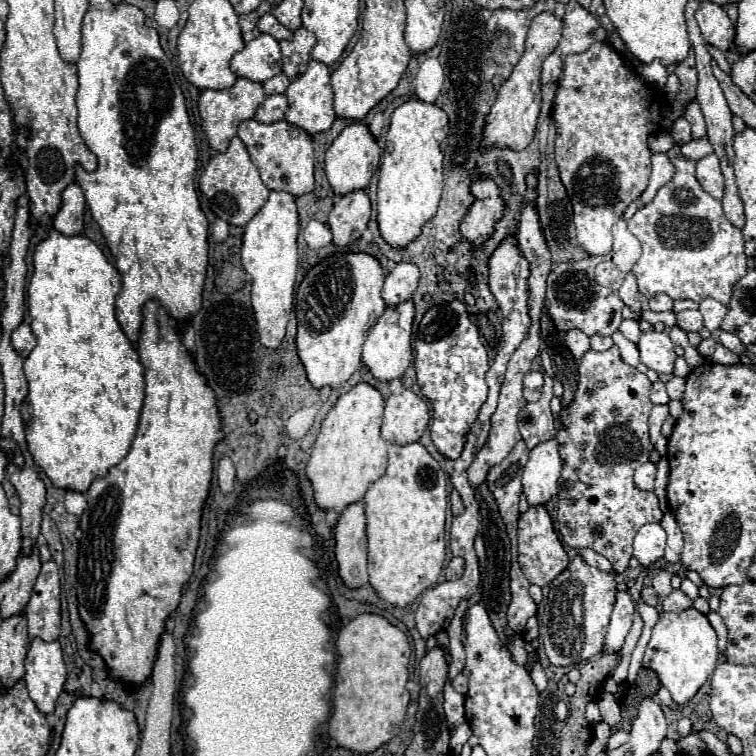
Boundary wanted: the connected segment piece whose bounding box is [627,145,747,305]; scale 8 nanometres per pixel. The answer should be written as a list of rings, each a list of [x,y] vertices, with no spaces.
[[[679,145],[667,155],[675,163],[675,177],[659,189],[651,203],[641,207],[627,221],[627,229],[643,245],[643,255],[633,267],[639,291],[647,299],[657,293],[667,293],[671,299],[701,303],[703,299],[713,297],[727,305],[735,281],[747,273],[741,229],[727,221],[721,201],[701,189],[695,179],[695,161],[681,159]]]

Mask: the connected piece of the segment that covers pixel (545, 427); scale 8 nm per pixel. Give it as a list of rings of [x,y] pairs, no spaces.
[[[545,375],[545,385],[541,389],[541,397],[537,403],[529,403],[519,411],[519,431],[529,449],[539,443],[555,437],[555,421],[549,409],[549,401],[553,397],[553,379]]]

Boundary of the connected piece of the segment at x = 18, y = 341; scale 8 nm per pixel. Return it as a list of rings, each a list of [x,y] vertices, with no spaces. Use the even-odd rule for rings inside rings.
[[[21,323],[15,331],[13,331],[13,335],[11,335],[11,343],[13,343],[13,347],[19,351],[19,355],[23,355],[23,357],[27,357],[31,351],[33,351],[33,347],[35,347],[35,335],[33,335],[33,331],[31,331],[31,325],[27,325],[27,323]]]

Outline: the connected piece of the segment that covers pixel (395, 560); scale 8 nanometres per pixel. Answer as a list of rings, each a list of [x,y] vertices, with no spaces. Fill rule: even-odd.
[[[391,443],[389,445],[389,467],[385,471],[383,477],[379,477],[369,491],[363,497],[365,503],[365,513],[367,513],[367,539],[369,539],[369,583],[375,589],[375,593],[397,607],[407,607],[415,601],[415,597],[419,593],[423,593],[425,589],[429,589],[431,585],[437,583],[441,569],[443,569],[443,561],[445,561],[445,511],[447,511],[447,477],[443,477],[443,471],[439,467],[439,463],[431,457],[431,453],[421,445],[421,443],[407,443],[407,445],[397,445]]]

